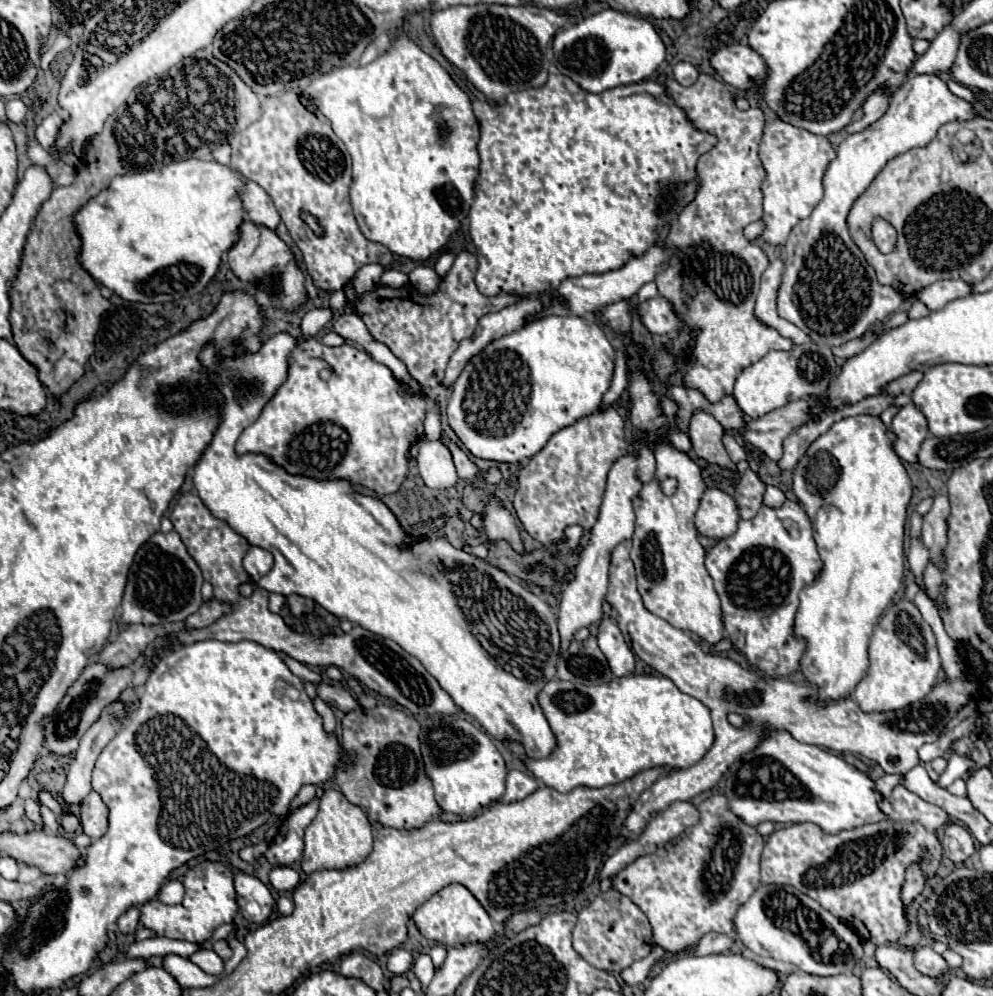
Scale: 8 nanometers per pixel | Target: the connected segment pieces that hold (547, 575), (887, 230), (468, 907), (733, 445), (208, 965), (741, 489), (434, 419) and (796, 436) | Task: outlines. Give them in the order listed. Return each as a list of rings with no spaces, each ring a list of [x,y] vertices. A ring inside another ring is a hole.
[[[572,524],[564,528],[564,538],[562,542],[556,542],[552,546],[542,546],[532,552],[516,552],[506,540],[496,540],[496,542],[486,542],[488,556],[486,562],[500,568],[508,576],[514,576],[518,580],[528,582],[530,586],[538,586],[544,590],[546,596],[550,594],[562,594],[568,586],[568,574],[578,566],[580,562],[580,540],[584,536],[584,528],[580,524]]]
[[[878,218],[874,222],[874,228],[872,228],[872,240],[880,248],[880,252],[894,250],[894,244],[896,244],[896,230],[894,230],[894,226],[888,224],[886,220]]]
[[[450,884],[442,888],[440,892],[436,892],[430,900],[426,900],[412,914],[412,920],[416,922],[424,938],[446,944],[446,946],[462,944],[462,940],[488,940],[490,936],[496,934],[486,910],[478,904],[478,900],[462,884]]]
[[[725,432],[723,434],[722,441],[727,453],[735,464],[746,459],[747,456],[744,449],[737,443],[732,435]]]
[[[198,950],[188,960],[198,964],[208,974],[222,974],[222,970],[224,970],[222,958],[216,952],[212,952],[212,950]]]
[[[748,468],[746,474],[740,478],[736,492],[734,492],[734,500],[740,510],[742,520],[752,520],[756,516],[758,508],[762,506],[764,490],[766,490],[766,484],[760,480],[760,476],[756,472],[752,472]]]
[[[438,402],[430,404],[430,410],[426,412],[424,420],[424,438],[438,440],[442,436],[442,418],[440,418],[440,406]]]
[[[808,422],[804,426],[800,426],[798,430],[794,430],[786,440],[784,440],[784,456],[778,462],[778,466],[782,470],[794,470],[798,460],[806,454],[806,450],[810,448],[810,444],[820,436],[820,428],[818,422]]]

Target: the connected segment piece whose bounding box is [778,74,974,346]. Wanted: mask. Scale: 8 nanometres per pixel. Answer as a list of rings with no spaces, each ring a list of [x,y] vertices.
[[[920,74],[908,78],[892,96],[888,112],[870,128],[864,132],[858,132],[854,136],[846,136],[846,140],[838,146],[836,150],[836,160],[830,164],[824,176],[824,198],[822,202],[814,208],[814,212],[806,218],[800,220],[786,242],[786,270],[782,276],[782,284],[778,290],[778,314],[796,324],[802,332],[806,332],[814,342],[826,344],[826,346],[842,346],[854,338],[860,338],[870,326],[886,320],[890,314],[894,314],[900,304],[904,302],[904,296],[896,292],[892,286],[884,286],[876,280],[874,268],[866,262],[862,250],[854,244],[850,230],[848,230],[848,212],[856,198],[872,184],[872,180],[878,176],[878,172],[886,166],[888,160],[896,158],[898,154],[908,152],[910,148],[926,146],[938,132],[938,128],[946,122],[952,120],[970,120],[974,116],[972,104],[966,100],[956,98],[946,82],[938,78],[936,74]]]

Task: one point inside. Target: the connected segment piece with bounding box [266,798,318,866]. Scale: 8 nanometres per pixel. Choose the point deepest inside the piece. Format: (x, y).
(287, 847)

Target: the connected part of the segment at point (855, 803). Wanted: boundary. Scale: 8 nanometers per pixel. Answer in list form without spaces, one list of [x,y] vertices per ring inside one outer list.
[[[768,730],[760,744],[742,754],[736,764],[726,774],[724,794],[734,814],[742,816],[746,824],[760,824],[764,820],[778,824],[812,822],[834,834],[882,820],[878,808],[880,794],[872,788],[874,784],[864,772],[820,746],[798,742],[786,730]]]

